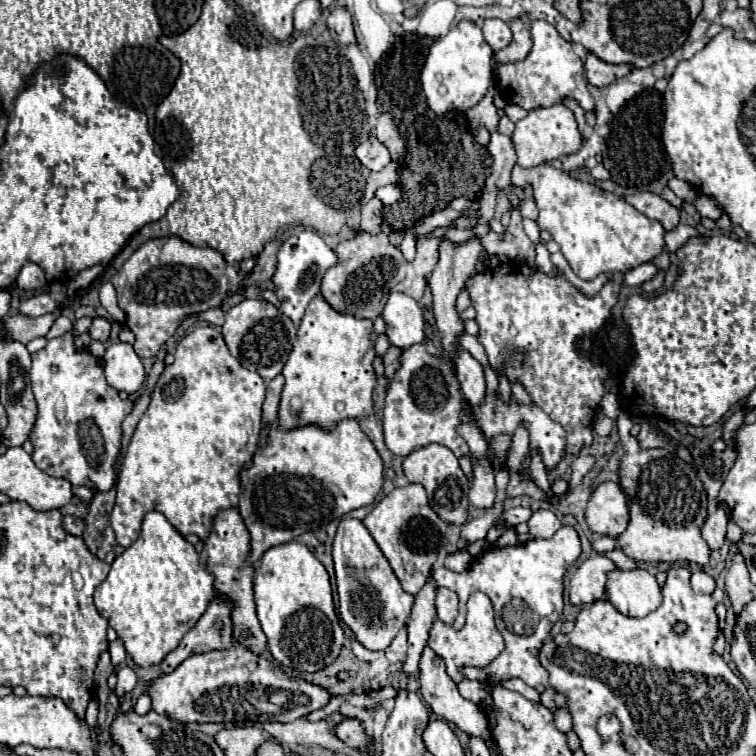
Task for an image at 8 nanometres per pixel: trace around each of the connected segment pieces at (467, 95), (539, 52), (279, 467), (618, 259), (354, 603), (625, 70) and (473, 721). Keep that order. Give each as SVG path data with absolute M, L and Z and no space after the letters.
M461 20L455 28L451 28L447 36L439 38L431 46L421 72L423 92L427 96L429 108L441 116L449 110L467 110L477 104L491 84L491 58L493 50L485 42L483 32L475 22Z
M541 20L531 22L533 50L523 62L515 64L499 64L495 70L495 80L499 94L505 102L519 104L525 110L535 110L543 106L551 106L561 102L561 98L575 98L583 110L593 110L593 98L587 90L587 82L583 78L583 62L579 54L575 54L573 44L563 40L559 32Z
M275 420L269 432L269 444L259 448L253 456L253 466L241 472L241 494L237 508L251 534L251 562L257 564L265 550L291 542L303 534L303 526L305 532L311 532L329 524L331 520L339 520L355 508L373 504L383 480L383 460L357 420L343 420L333 430L303 426L289 432L279 430Z
M517 164L511 180L521 188L525 188L525 184L533 186L533 196L539 208L539 228L551 234L573 272L583 280L595 280L599 274L627 272L643 262L653 262L665 248L665 228L657 220L647 218L623 198L605 192L595 184L575 180L567 172L551 166L535 166L527 170Z
M343 518L333 542L333 562L339 592L341 620L355 632L357 640L369 650L385 650L397 632L407 624L413 596L407 594L393 574L377 542L357 518Z
M591 52L585 58L585 74L587 74L587 80L589 80L589 84L593 84L597 88L603 88L603 86L613 84L615 80L623 78L625 74L629 74L629 70L631 70L629 64L609 64L609 62L599 60Z
M425 646L423 648L423 654L421 654L421 660L419 660L419 672L421 672L421 694L425 698L425 702L431 706L431 710L445 718L447 722L453 722L459 730L467 732L467 734L473 734L473 736L479 736L483 740L489 738L489 728L487 728L487 718L485 714L481 714L479 706L465 700L459 692L457 692L457 684L453 680L449 680L447 672L445 672L445 664L443 660L429 648Z

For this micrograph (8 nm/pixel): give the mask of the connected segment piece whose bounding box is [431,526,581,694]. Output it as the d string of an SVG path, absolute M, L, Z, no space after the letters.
M561 526L551 538L533 538L507 548L489 548L465 572L453 572L445 566L437 568L435 564L431 578L437 586L445 586L459 596L459 616L453 622L453 630L461 630L465 624L465 604L471 592L479 590L487 594L495 608L495 622L505 640L505 648L491 664L481 668L487 674L489 686L501 680L521 678L539 694L545 692L549 674L539 662L539 650L563 612L563 578L579 554L581 542L575 528Z

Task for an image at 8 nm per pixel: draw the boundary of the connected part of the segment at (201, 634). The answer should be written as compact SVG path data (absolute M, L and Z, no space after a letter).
M215 598L201 620L183 636L181 644L169 652L161 662L161 674L173 672L185 658L193 654L203 654L211 650L227 650L233 642L233 624L231 624L231 604L223 598Z

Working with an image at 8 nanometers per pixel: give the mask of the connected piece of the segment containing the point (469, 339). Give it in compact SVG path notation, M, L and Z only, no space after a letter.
M463 334L461 336L461 344L463 344L463 350L467 350L475 360L481 362L481 366L485 366L485 350L481 348L481 344L479 344L479 340L475 336Z

